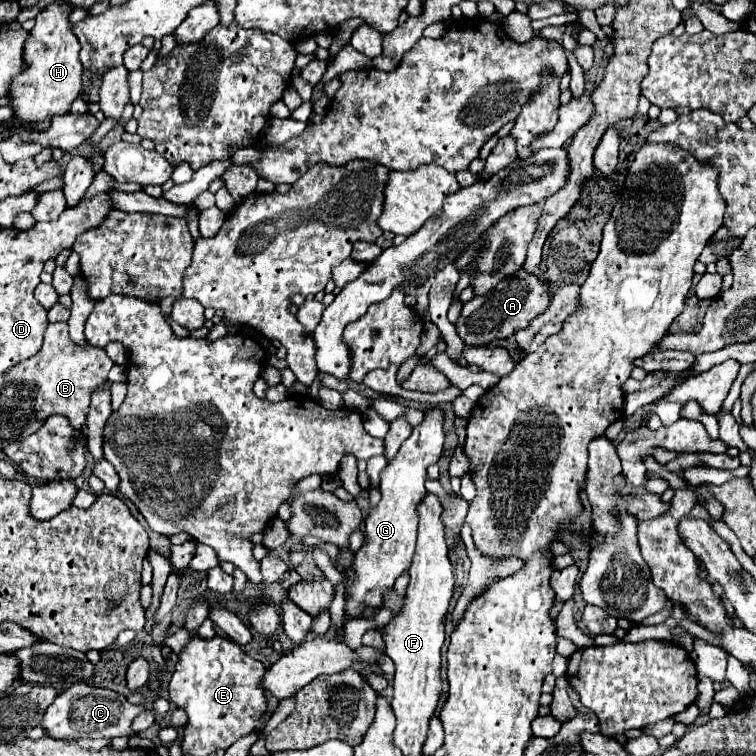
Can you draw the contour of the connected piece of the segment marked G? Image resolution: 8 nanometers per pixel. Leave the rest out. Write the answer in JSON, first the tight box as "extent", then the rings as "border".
{"extent":[347,409,443,619],"border":[[[431,409],[425,413],[425,421],[413,427],[413,433],[401,445],[399,453],[395,455],[395,461],[389,461],[389,465],[383,469],[379,479],[381,501],[377,507],[371,507],[369,515],[365,517],[365,543],[353,555],[351,569],[355,573],[355,581],[349,585],[347,591],[347,619],[363,617],[367,607],[377,611],[383,605],[383,593],[387,593],[387,589],[393,587],[397,577],[401,577],[411,567],[417,539],[417,505],[427,493],[427,467],[439,461],[443,441],[443,411]]]}

